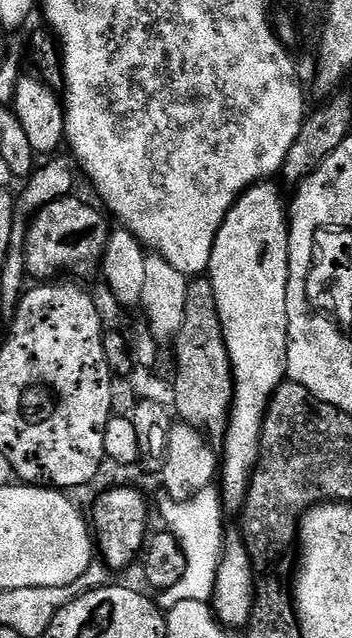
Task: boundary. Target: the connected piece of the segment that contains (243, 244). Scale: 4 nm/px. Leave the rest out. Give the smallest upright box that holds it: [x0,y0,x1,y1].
[207,180,289,511]

